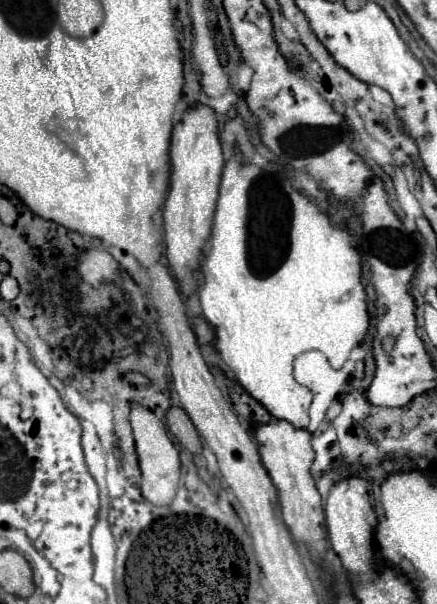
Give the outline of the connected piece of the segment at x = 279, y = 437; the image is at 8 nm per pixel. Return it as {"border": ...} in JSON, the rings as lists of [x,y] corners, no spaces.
{"border":[[[275,421],[267,425],[259,425],[255,429],[255,437],[259,443],[261,461],[273,481],[273,485],[279,491],[279,505],[285,525],[289,527],[291,535],[295,539],[301,539],[307,543],[311,559],[317,563],[323,563],[327,543],[325,543],[325,517],[321,507],[321,495],[315,487],[315,479],[311,475],[311,465],[315,461],[315,451],[311,447],[311,433],[295,429],[287,421]]]}

